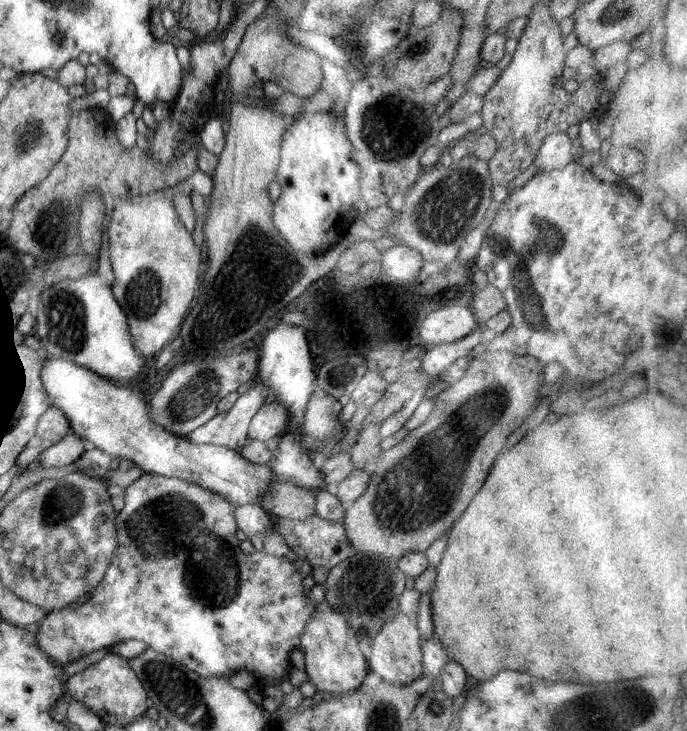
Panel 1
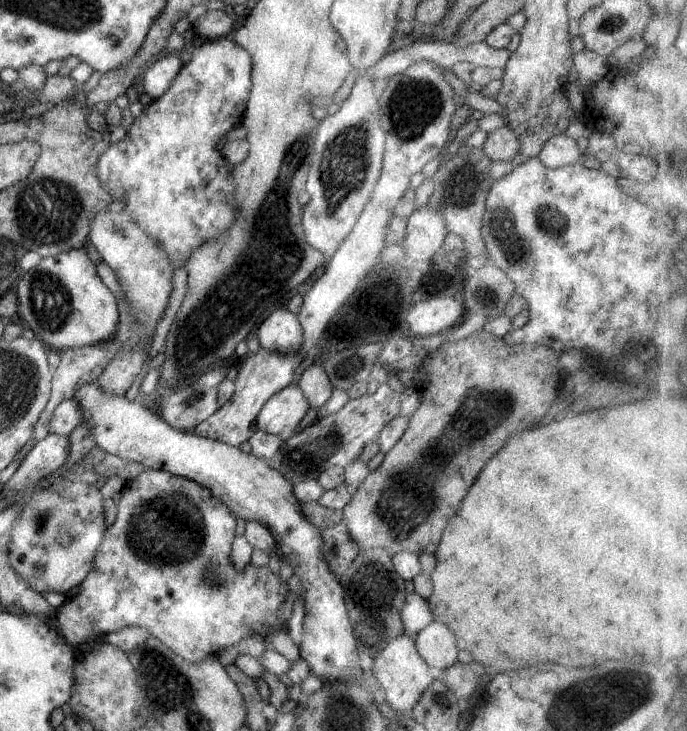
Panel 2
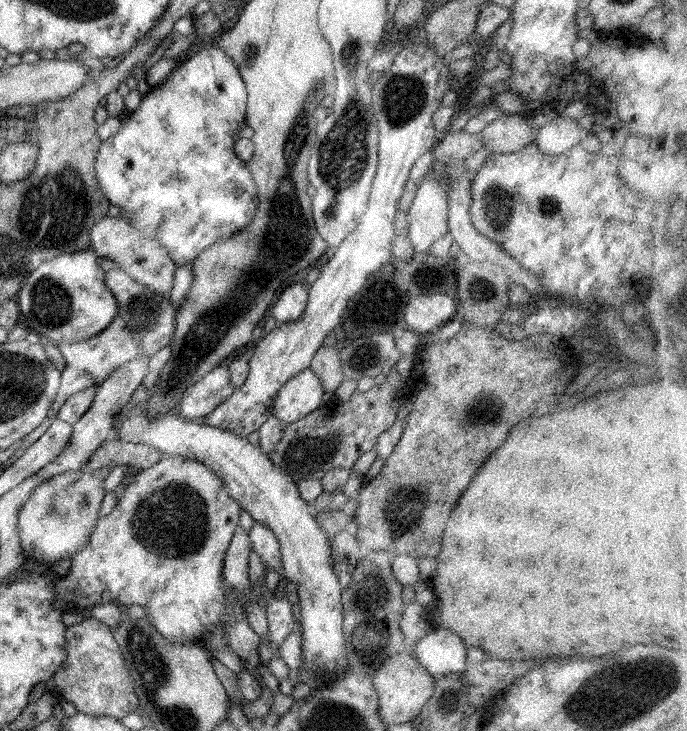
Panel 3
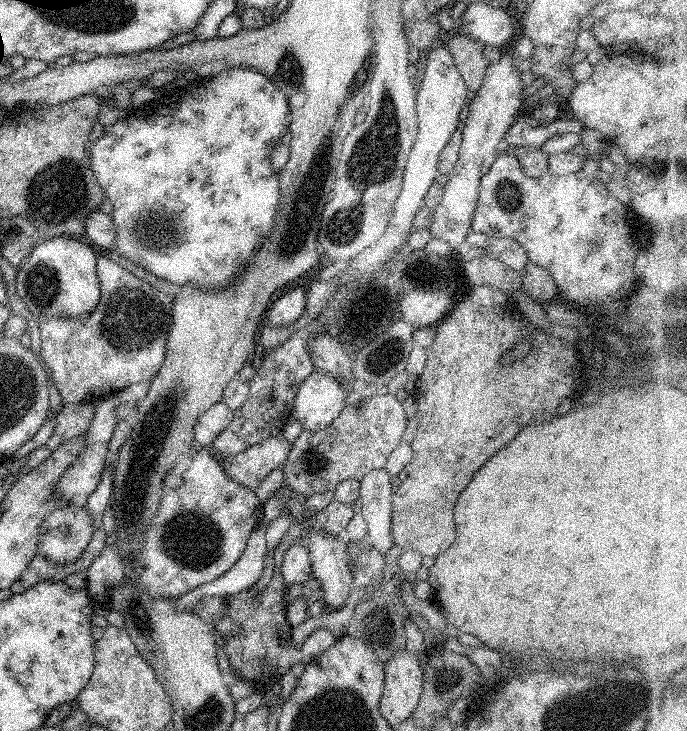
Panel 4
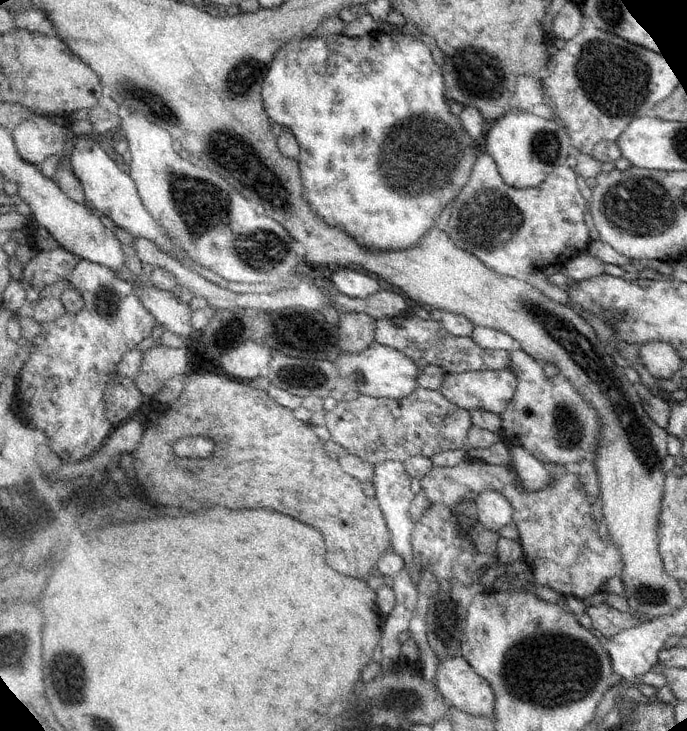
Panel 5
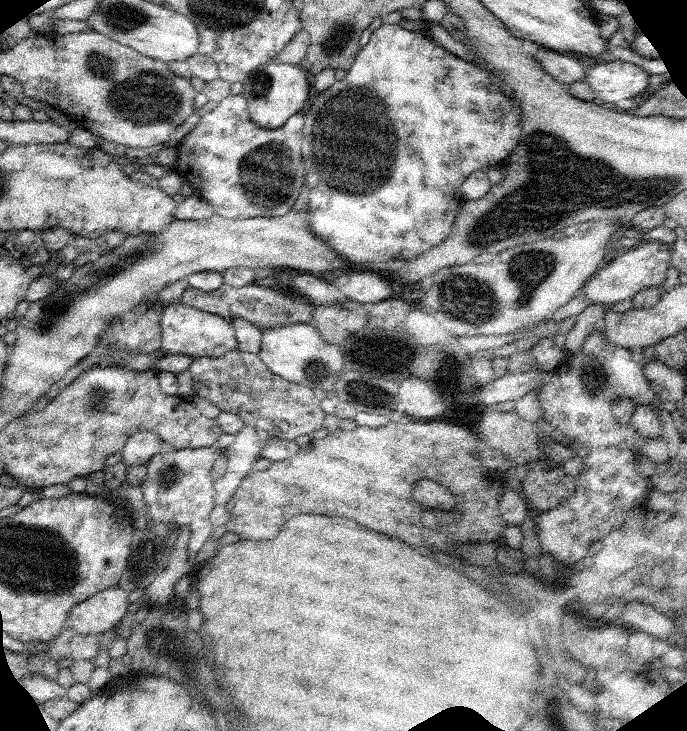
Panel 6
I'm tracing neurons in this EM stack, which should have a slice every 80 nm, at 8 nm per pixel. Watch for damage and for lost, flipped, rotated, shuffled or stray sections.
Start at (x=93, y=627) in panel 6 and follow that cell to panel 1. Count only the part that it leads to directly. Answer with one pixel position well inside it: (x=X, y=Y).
(x=397, y=654)

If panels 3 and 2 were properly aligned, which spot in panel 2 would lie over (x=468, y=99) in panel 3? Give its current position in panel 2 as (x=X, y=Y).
(x=479, y=110)

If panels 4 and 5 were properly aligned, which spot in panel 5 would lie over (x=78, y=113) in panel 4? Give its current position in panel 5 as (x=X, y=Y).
(x=422, y=11)

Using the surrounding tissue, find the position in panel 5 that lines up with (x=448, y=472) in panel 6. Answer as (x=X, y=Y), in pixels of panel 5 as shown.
(x=191, y=419)

